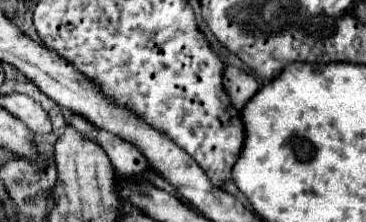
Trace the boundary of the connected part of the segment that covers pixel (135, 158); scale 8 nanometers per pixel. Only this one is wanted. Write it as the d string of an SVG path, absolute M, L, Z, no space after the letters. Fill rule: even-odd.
M72 113L68 124L73 125L83 137L93 139L101 145L105 149L105 153L109 155L109 159L111 159L117 173L121 173L125 177L133 177L133 175L141 173L149 167L147 159L131 143L125 143L125 141L121 141L119 137L115 137L107 131L95 129L95 126L82 115Z

